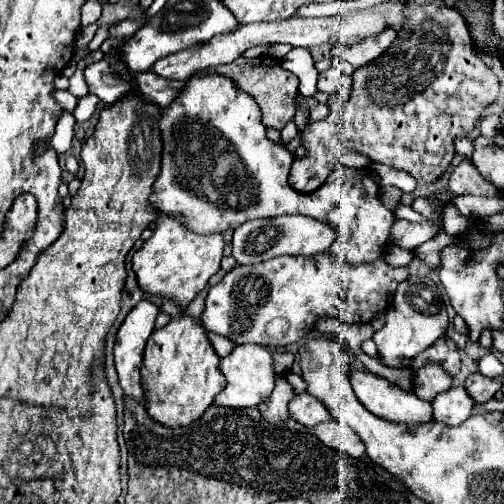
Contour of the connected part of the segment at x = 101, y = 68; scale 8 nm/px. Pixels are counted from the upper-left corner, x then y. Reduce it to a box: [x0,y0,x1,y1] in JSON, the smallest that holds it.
[83,60,129,104]

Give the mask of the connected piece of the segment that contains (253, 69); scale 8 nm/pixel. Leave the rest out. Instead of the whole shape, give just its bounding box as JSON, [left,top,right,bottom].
[193,56,297,130]

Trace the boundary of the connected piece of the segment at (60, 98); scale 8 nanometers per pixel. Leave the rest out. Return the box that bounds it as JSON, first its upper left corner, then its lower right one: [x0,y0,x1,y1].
[53,90,77,112]

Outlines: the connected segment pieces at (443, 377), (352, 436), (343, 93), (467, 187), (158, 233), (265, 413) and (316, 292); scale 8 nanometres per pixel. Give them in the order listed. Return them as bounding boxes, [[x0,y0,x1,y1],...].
[[413,364,451,402],[313,420,365,458],[317,68,351,102],[449,158,497,196],[133,216,223,304],[259,376,295,428],[201,252,409,346]]

